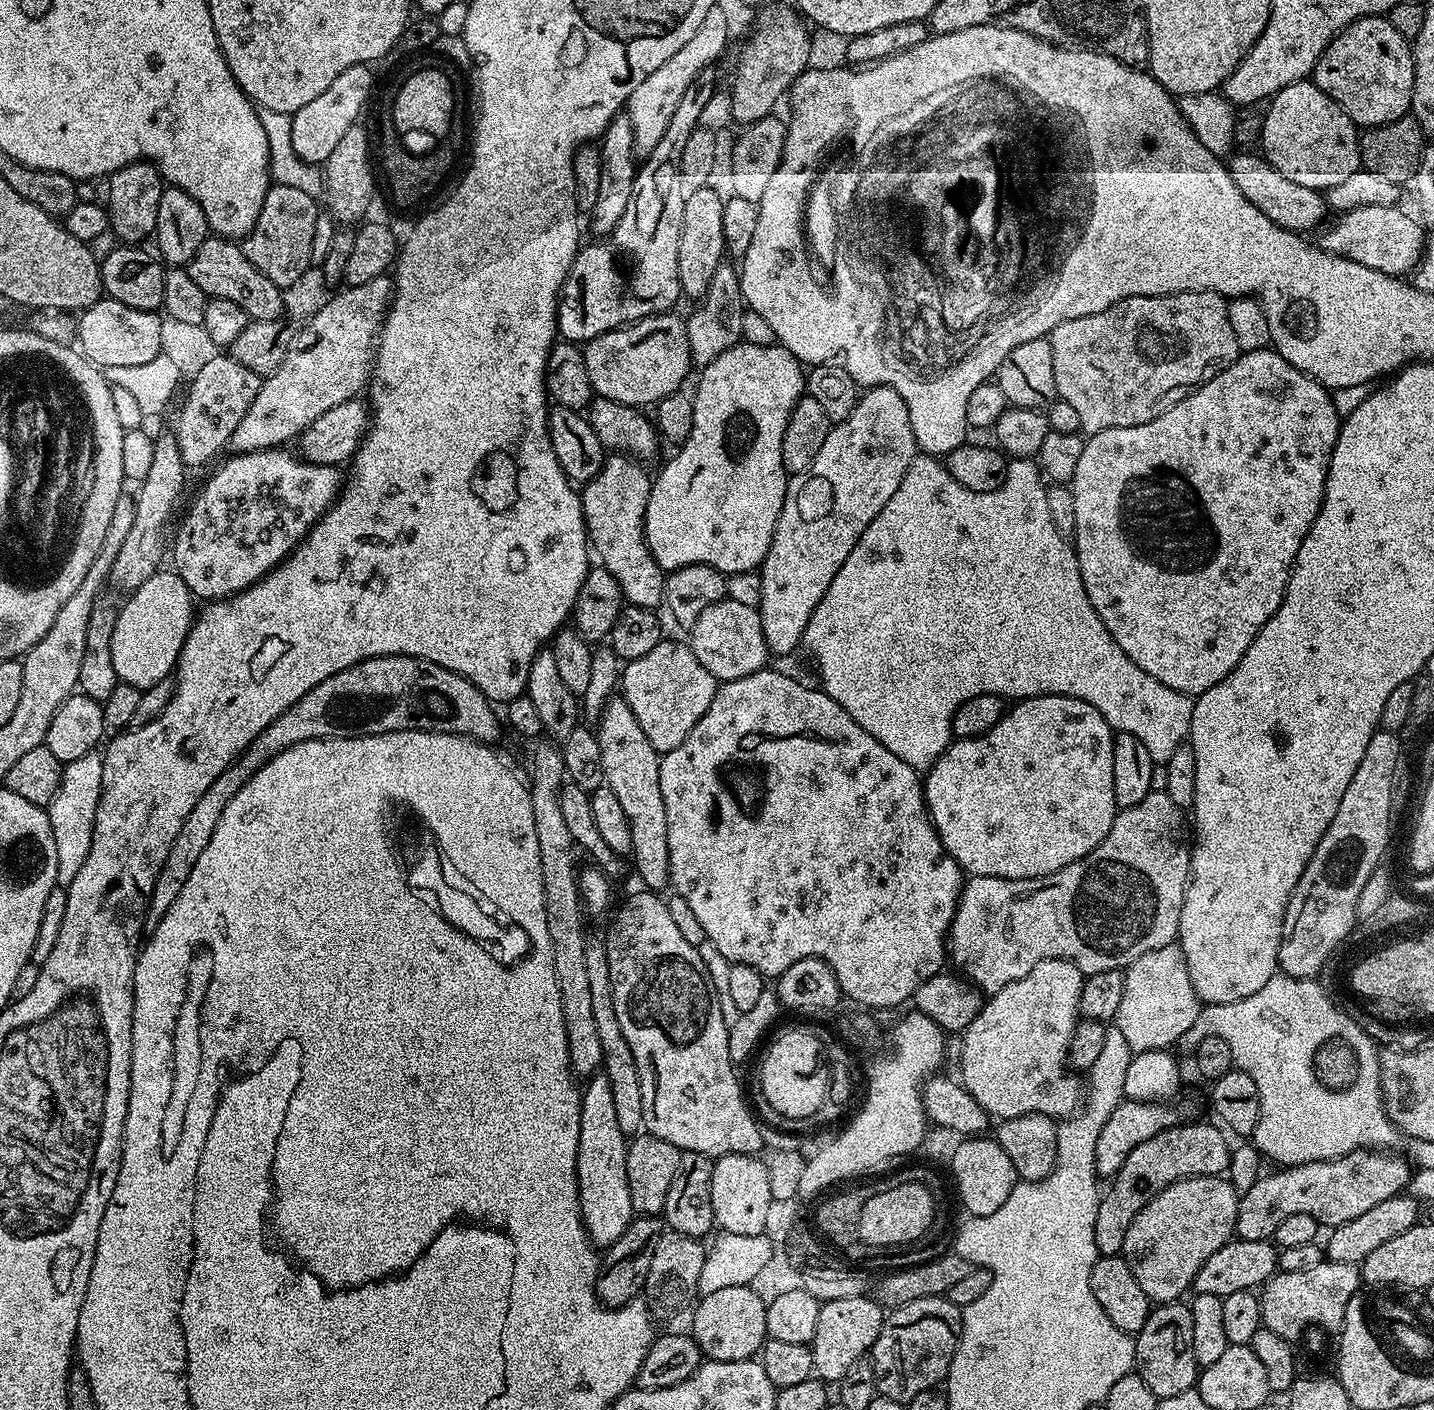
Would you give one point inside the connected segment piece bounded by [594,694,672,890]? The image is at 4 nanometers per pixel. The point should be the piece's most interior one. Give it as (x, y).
(631, 766)

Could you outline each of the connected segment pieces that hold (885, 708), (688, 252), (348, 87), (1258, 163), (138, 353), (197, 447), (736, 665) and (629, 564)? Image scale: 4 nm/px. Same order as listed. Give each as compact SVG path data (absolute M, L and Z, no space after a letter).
M917 454L910 470L906 470L902 478L902 486L894 490L894 498L890 498L890 502L886 502L874 522L866 526L854 550L850 550L850 558L842 562L842 570L834 574L834 582L830 582L826 594L822 594L822 602L818 602L814 614L809 618L802 644L805 649L808 647L809 654L816 659L816 668L820 671L819 687L827 696L834 698L834 702L838 702L838 706L842 706L842 710L846 710L846 714L850 714L850 718L854 718L854 722L858 722L858 726L866 730L866 734L878 738L878 742L882 742L882 746L886 746L890 754L902 758L906 766L917 770L931 768L933 762L954 739L952 719L958 706L982 694L1005 698L1069 696L1090 702L1090 706L1094 706L1115 731L1134 734L1135 738L1140 739L1150 758L1160 766L1167 764L1170 754L1174 754L1174 750L1178 750L1178 746L1189 739L1193 697L1187 696L1185 692L1170 690L1170 686L1146 674L1142 666L1134 666L1134 662L1126 658L1122 646L1118 646L1118 642L1110 638L1110 630L1106 630L1102 618L1098 618L1094 606L1090 606L1086 586L1082 586L1075 547L1050 519L1047 493L1046 480L1040 471L1040 465L1032 458L1009 459L1008 472L1004 476L1002 487L995 488L993 492L975 492L954 479L937 457Z
M712 186L693 188L685 195L682 210L682 238L678 238L678 278L685 297L699 298L706 294L714 270L725 263L726 249L722 234L722 210L725 197L719 196Z
M366 64L350 66L350 70L342 70L329 88L318 94L314 102L302 106L302 110L291 113L292 129L290 142L294 142L294 154L308 164L322 166L330 158L330 153L338 146L338 141L361 119L360 111L368 104L372 96L372 71Z
M1252 150L1241 152L1244 152L1241 156L1233 155L1227 161L1230 178L1234 178L1234 186L1238 186L1238 190L1242 190L1246 199L1254 202L1254 206L1258 206L1258 210L1262 210L1262 214L1266 214L1270 222L1282 226L1287 232L1312 234L1308 232L1315 233L1329 219L1330 209L1327 199L1317 189L1298 186L1298 182L1290 182L1290 178L1278 174L1276 167L1265 160L1263 155L1256 153L1255 156Z
M101 298L78 316L78 347L90 362L99 368L110 366L139 366L150 358L161 355L160 343L164 340L164 324L156 312L134 310L111 298Z
M217 354L214 362L202 366L202 370L191 377L189 384L192 385L188 388L188 397L180 408L174 429L180 453L189 469L199 464L211 465L221 455L219 452L228 448L230 434L234 434L246 410L250 410L250 402L254 402L254 394L258 394L261 379L258 374L246 370L246 366L238 366L231 354Z
M722 599L702 610L688 634L688 645L694 650L695 657L718 682L733 681L734 678L744 678L765 667L770 656L765 642L765 632L762 630L760 611L757 607L743 605L730 599Z
M627 454L609 455L605 459L600 473L588 484L583 485L580 492L580 504L584 508L584 524L588 527L588 538L594 549L595 559L597 556L600 559L597 561L603 568L610 570L610 574L614 574L614 582L618 582L625 601L639 608L656 610L661 607L664 599L666 573L652 557L652 548L650 543L648 544L647 538L644 537L646 535L644 515L653 481L650 472L648 476L648 472L644 468L647 467L641 461Z

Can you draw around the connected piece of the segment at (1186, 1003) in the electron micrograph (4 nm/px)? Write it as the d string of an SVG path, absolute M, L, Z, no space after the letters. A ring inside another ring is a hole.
M1173 942L1158 950L1150 950L1150 954L1142 954L1142 958L1128 965L1123 973L1126 990L1122 990L1122 1002L1114 1024L1133 1053L1168 1050L1175 1040L1183 1041L1186 1030L1190 1030L1194 1018L1198 1018L1202 1002L1190 982L1190 970L1179 943Z

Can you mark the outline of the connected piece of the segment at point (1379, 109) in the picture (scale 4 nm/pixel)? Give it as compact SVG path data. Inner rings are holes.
M1379 15L1363 16L1336 34L1316 64L1314 83L1352 119L1353 124L1375 126L1409 115L1415 77L1413 45L1390 26L1388 19Z

